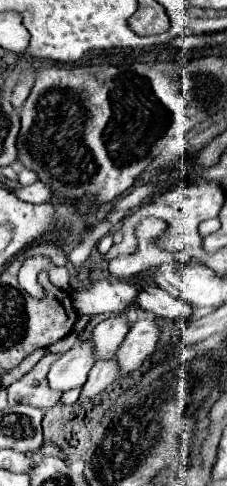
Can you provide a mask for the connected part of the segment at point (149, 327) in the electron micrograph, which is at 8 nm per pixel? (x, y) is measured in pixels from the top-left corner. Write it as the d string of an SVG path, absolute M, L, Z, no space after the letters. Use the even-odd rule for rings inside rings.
M152 316L138 318L116 352L120 374L124 376L124 374L136 370L156 350L158 338L160 338L160 326L158 326L156 318L152 318Z

